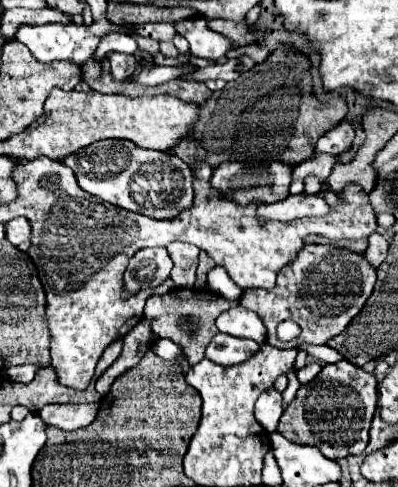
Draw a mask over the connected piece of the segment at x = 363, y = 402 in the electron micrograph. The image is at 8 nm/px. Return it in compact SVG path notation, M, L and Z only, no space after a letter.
M341 359L333 365L325 365L313 381L309 381L307 385L301 385L295 399L283 411L277 431L293 443L317 447L327 459L335 461L335 459L343 459L347 455L363 453L363 449L369 443L369 427L371 427L371 419L373 419L375 411L377 411L377 379L375 379L375 375L367 373L365 369L361 369L357 365L349 365L349 361Z

